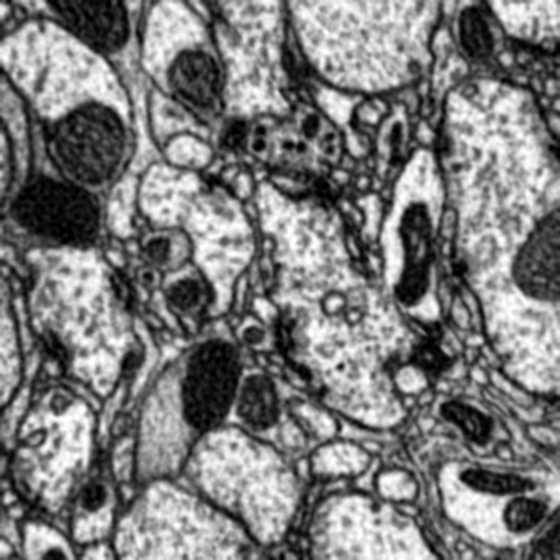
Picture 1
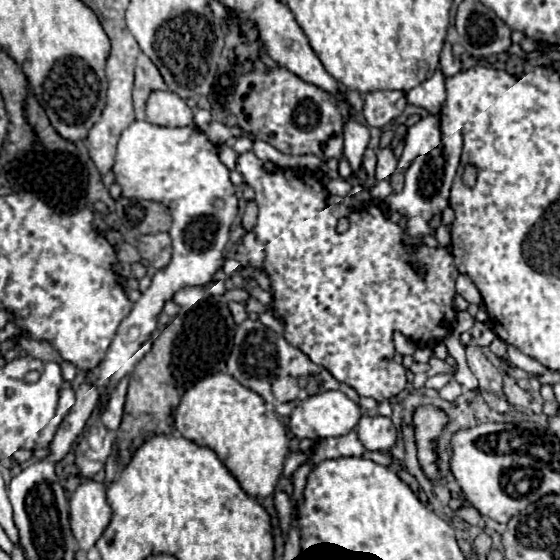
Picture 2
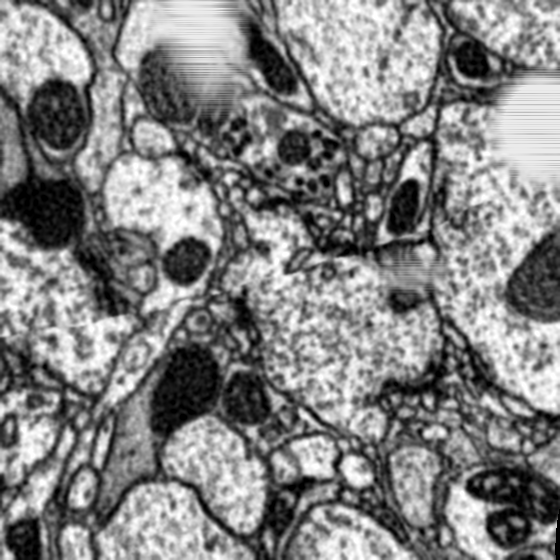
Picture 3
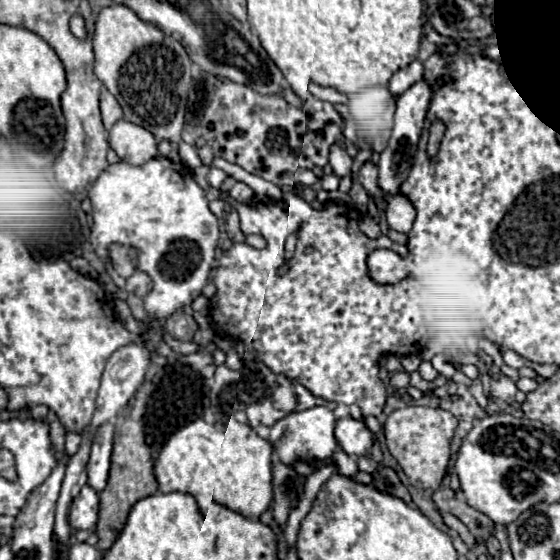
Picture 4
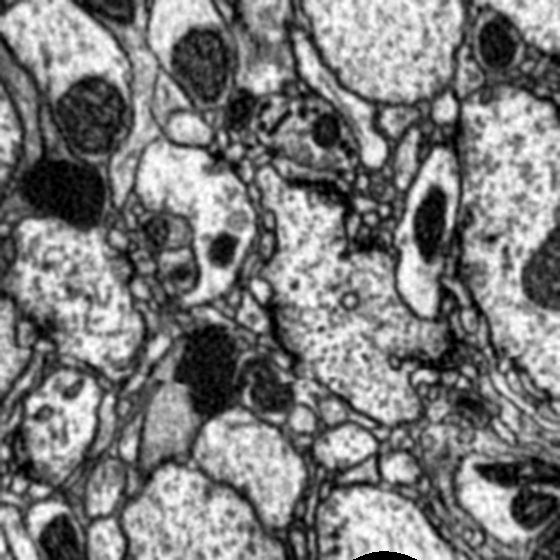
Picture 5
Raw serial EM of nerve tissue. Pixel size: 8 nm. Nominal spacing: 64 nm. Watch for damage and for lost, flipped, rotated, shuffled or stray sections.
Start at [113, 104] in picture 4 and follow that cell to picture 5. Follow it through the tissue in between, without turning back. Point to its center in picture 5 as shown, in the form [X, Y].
[169, 97]

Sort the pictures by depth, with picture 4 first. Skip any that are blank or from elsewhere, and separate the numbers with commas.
4, 3, 2, 5, 1

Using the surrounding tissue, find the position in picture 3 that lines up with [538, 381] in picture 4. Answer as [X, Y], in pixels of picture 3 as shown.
[541, 432]

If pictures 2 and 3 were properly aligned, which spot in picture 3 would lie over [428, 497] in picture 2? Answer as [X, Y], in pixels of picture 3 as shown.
[412, 538]

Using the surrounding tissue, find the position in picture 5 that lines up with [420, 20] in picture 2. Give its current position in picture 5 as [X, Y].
[440, 36]

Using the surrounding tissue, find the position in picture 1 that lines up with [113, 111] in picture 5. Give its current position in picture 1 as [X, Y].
[110, 134]

